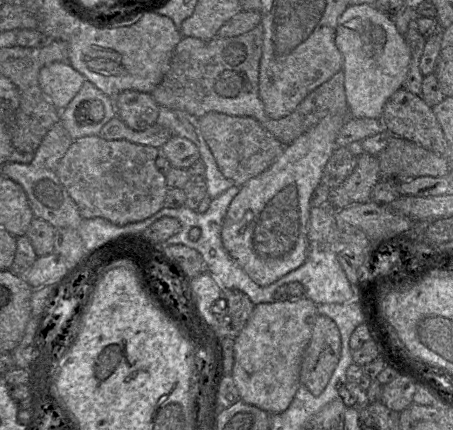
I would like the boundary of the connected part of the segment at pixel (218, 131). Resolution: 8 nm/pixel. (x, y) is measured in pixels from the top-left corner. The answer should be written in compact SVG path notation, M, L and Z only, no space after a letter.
M209 112L199 117L199 126L219 170L238 187L267 170L279 158L285 147L251 117L231 117Z

